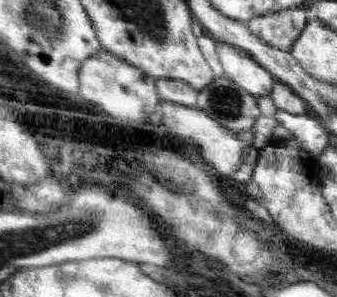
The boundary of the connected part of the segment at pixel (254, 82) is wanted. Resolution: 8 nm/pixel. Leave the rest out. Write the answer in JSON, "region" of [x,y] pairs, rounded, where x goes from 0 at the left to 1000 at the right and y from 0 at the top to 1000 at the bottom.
{"region":[[[644,138],[641,168],[662,249],[730,310],[789,323],[825,279],[801,242],[706,158]]]}

